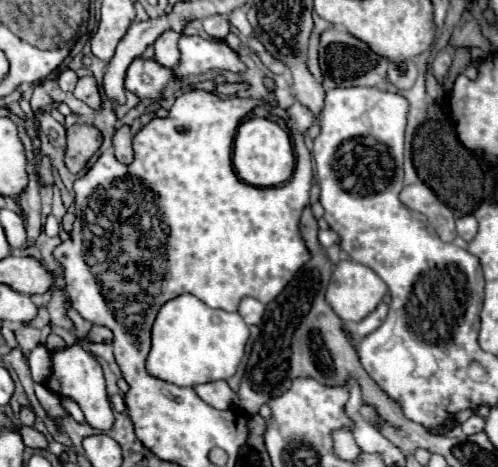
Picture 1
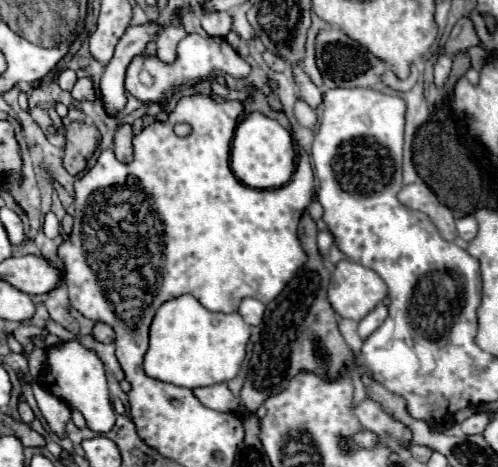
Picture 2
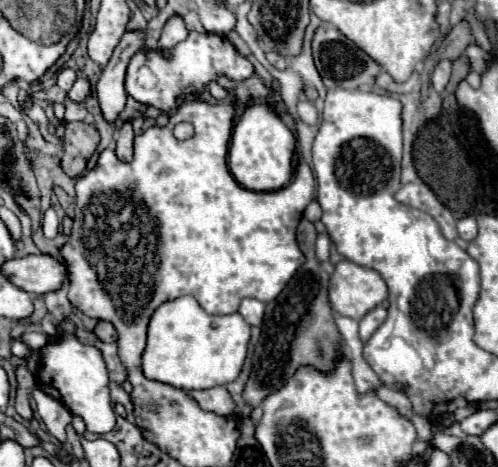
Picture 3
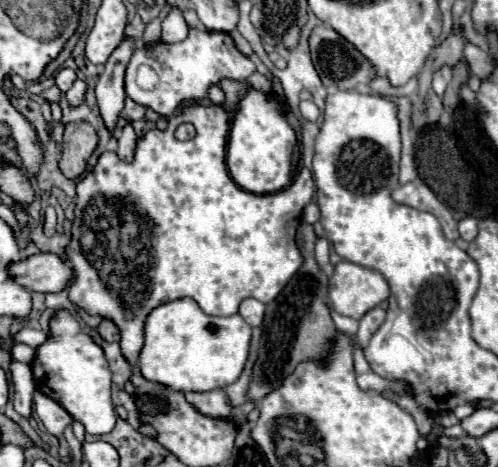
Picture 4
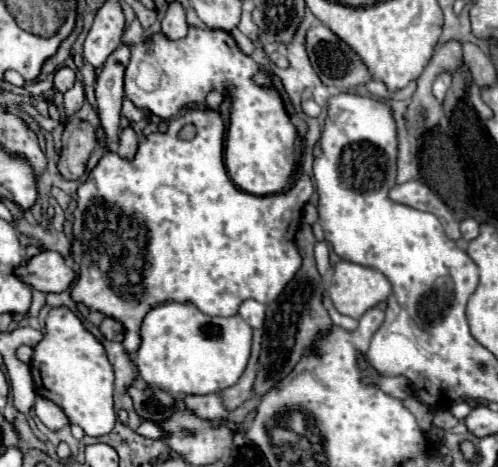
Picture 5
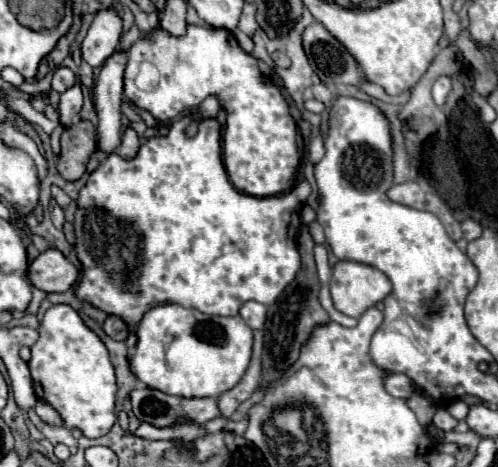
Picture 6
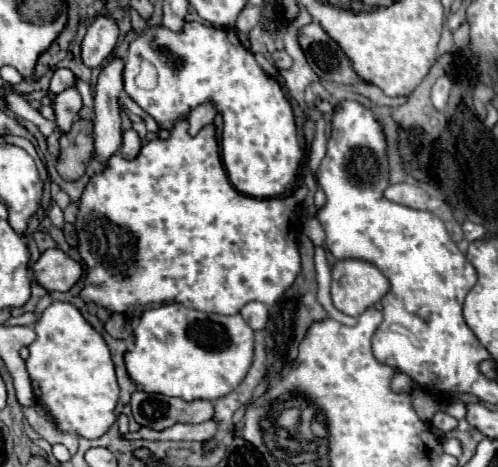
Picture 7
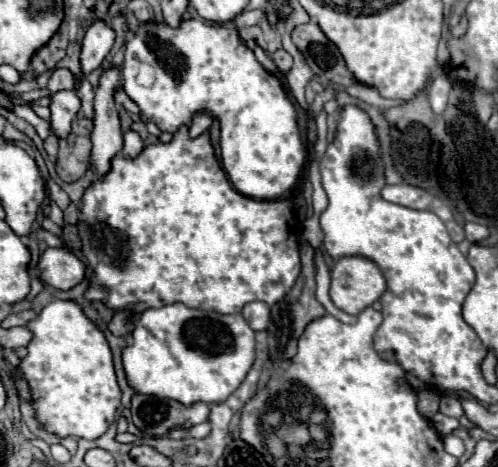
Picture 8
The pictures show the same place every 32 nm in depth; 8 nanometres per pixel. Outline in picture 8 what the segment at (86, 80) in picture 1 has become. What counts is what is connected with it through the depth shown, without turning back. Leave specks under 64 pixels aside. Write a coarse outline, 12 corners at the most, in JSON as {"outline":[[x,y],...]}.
{"outline":[[74,90],[50,96],[52,132],[68,136],[80,110]]}

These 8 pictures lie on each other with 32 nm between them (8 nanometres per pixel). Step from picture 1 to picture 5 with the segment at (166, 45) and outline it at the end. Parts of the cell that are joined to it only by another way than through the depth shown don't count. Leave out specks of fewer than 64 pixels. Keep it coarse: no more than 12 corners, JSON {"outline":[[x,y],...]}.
{"outline":[[170,4],[162,34],[168,40],[180,40],[188,32],[184,8]]}

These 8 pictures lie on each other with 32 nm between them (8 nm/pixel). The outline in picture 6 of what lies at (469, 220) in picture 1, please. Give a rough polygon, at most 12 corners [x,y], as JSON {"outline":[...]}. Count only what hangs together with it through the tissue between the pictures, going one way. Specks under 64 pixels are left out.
{"outline":[[474,220],[462,222],[464,238],[476,240],[482,232],[482,226]]}

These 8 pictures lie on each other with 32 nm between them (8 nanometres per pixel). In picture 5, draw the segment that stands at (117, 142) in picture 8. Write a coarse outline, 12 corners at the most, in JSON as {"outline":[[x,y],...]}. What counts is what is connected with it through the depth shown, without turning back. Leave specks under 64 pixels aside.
{"outline":[[120,44],[96,80],[96,102],[108,142],[118,142],[124,70]]}

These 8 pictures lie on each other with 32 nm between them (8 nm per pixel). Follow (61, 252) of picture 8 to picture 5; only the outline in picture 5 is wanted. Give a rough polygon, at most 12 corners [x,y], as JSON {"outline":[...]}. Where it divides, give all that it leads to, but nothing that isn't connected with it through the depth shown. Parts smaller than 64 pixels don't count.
{"outline":[[40,252],[16,266],[24,284],[64,292],[76,278],[58,252]]}

